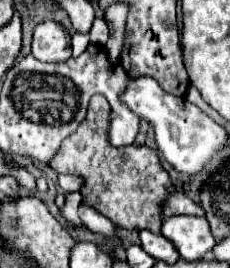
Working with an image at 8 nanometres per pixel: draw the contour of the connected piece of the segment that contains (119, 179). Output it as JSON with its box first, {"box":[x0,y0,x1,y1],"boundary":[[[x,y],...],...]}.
{"box":[51,96,175,232],"boundary":[[[93,96],[89,102],[89,110],[87,110],[87,118],[79,124],[77,132],[69,138],[63,140],[57,156],[51,160],[51,168],[55,168],[59,174],[75,174],[75,176],[83,176],[85,178],[85,186],[81,188],[83,194],[83,204],[93,206],[97,212],[101,212],[103,216],[107,216],[113,224],[127,228],[127,230],[151,230],[151,232],[159,232],[161,230],[161,204],[163,200],[175,190],[171,186],[169,174],[163,170],[159,156],[155,150],[151,148],[139,148],[139,146],[123,146],[123,148],[115,148],[109,144],[107,140],[107,128],[109,128],[109,104],[105,96]]]}

